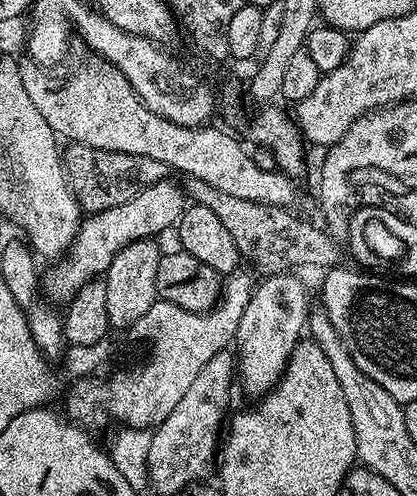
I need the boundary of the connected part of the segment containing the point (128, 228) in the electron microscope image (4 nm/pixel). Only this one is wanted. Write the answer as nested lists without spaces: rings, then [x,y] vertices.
[[[166,177],[157,184],[145,188],[133,200],[114,208],[90,214],[77,229],[77,236],[68,251],[56,260],[49,272],[43,275],[43,295],[54,304],[68,304],[79,289],[90,279],[104,276],[105,271],[115,261],[117,254],[136,239],[153,239],[165,230],[176,228],[181,220],[181,214],[187,206],[187,196],[180,182],[172,183],[172,178]]]

